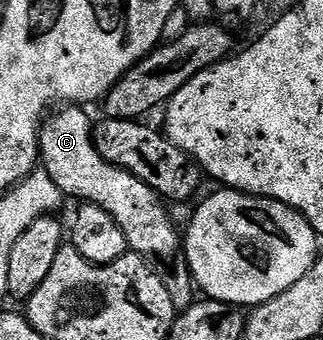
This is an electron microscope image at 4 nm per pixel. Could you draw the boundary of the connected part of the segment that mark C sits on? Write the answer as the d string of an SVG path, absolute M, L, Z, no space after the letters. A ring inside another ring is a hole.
M64 107L61 109L64 110L57 117L49 116L40 127L39 164L46 171L46 175L50 175L50 179L54 179L54 183L58 183L65 198L77 197L77 202L96 205L106 215L110 215L110 219L114 219L114 223L118 223L122 235L126 235L129 250L143 257L145 263L150 267L150 271L154 271L154 275L158 275L158 279L162 279L162 287L166 287L166 291L170 294L170 303L174 303L177 311L188 309L194 300L194 282L192 272L186 263L182 233L179 228L176 230L176 225L172 222L171 215L168 214L169 206L151 187L142 183L142 179L138 179L138 175L130 175L130 171L126 171L122 167L114 167L114 163L102 159L102 155L96 149L94 121L84 114L83 108Z

